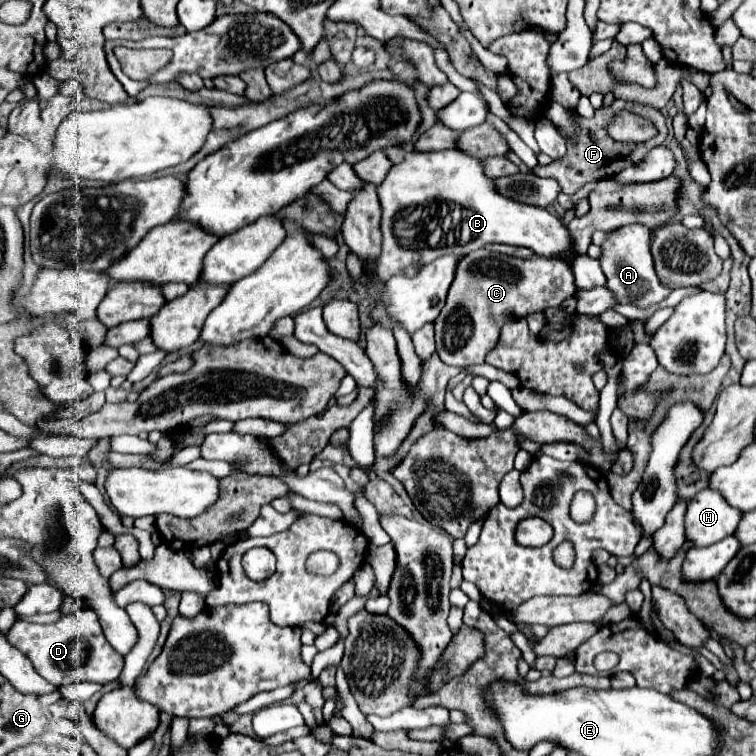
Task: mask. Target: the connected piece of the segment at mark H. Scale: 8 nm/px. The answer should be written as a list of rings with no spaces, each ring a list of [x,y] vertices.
[[[704,489],[688,503],[686,537],[696,547],[712,545],[728,535],[734,535],[742,519],[740,509],[732,509],[720,491]]]

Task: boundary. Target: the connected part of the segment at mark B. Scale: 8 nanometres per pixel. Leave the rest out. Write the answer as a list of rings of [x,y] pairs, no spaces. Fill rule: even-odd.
[[[432,151],[432,153],[406,153],[404,161],[394,165],[390,173],[386,175],[384,183],[378,187],[378,199],[382,205],[382,253],[378,257],[378,277],[382,281],[388,281],[392,275],[406,271],[408,275],[416,273],[416,265],[422,265],[424,261],[434,261],[440,255],[448,253],[470,253],[474,249],[480,249],[488,243],[506,243],[516,247],[530,247],[538,255],[546,257],[566,257],[574,265],[574,277],[576,287],[580,289],[592,289],[596,285],[606,285],[604,273],[600,269],[598,259],[590,259],[588,255],[576,257],[572,253],[568,229],[562,227],[560,219],[552,213],[548,213],[542,207],[516,203],[504,195],[498,193],[494,187],[494,179],[484,173],[482,161],[478,157],[472,157],[464,151]],[[428,203],[440,203],[444,205],[444,229],[452,229],[452,237],[456,237],[456,245],[436,247],[436,249],[406,249],[400,245],[400,241],[394,235],[394,221],[396,213],[400,209],[406,209],[410,205],[428,205]]]

